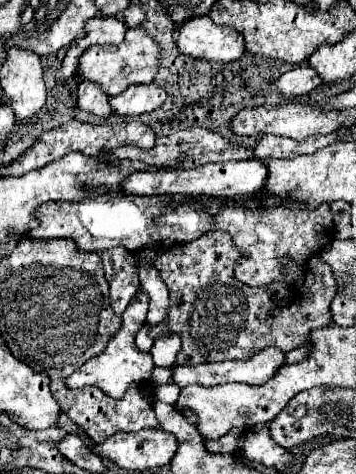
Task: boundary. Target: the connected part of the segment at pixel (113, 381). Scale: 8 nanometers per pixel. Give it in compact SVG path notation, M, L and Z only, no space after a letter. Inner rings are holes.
M136 293L136 297L130 301L128 309L122 313L122 327L120 327L120 331L110 339L110 343L106 345L104 353L94 357L94 359L90 359L90 361L86 361L78 369L78 373L74 373L74 375L70 375L66 379L66 385L72 387L72 389L84 387L84 385L94 385L94 387L100 387L106 395L120 399L132 381L146 381L146 379L150 379L150 373L154 369L152 355L138 351L138 347L134 345L136 333L146 323L146 311L148 311L148 297L144 293Z

